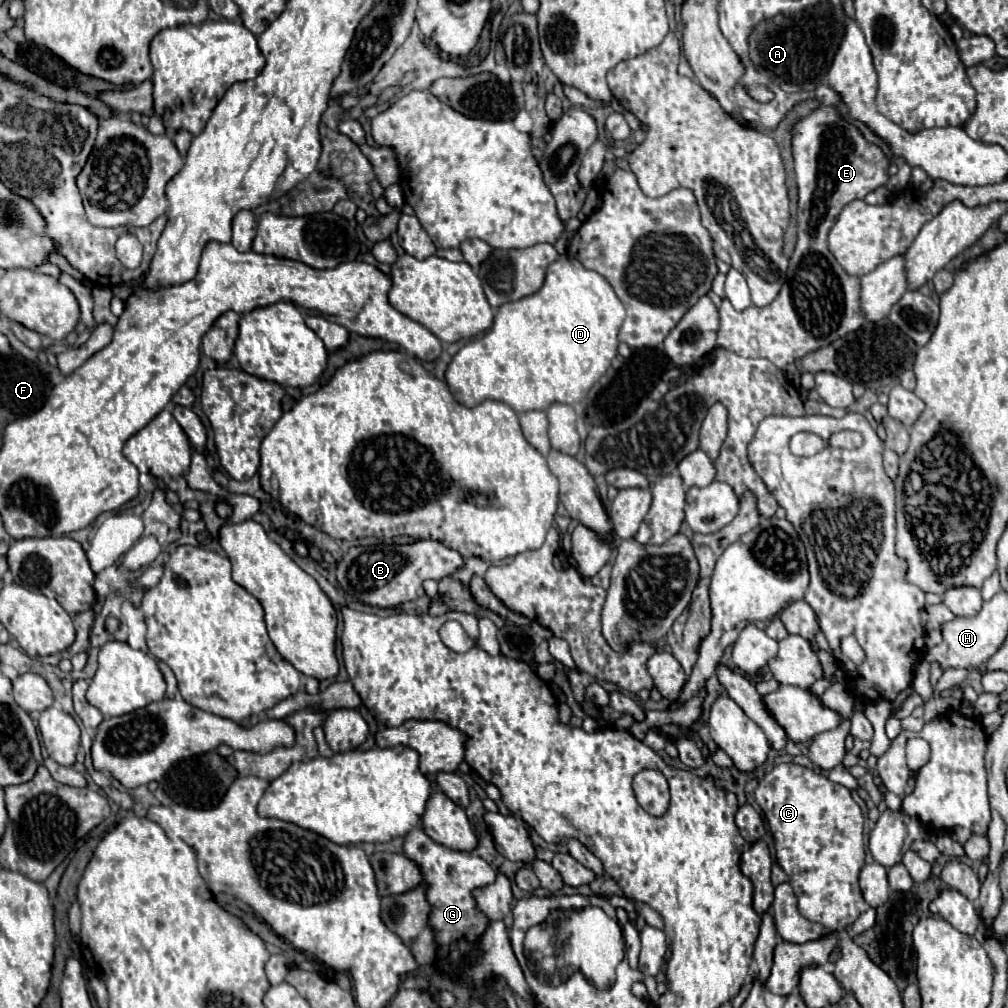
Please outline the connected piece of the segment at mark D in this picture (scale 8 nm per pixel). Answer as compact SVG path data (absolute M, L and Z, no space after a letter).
M560 257L560 261L554 261L554 263L548 267L548 271L546 271L546 281L544 281L544 285L542 285L540 291L536 291L536 293L532 293L532 295L528 295L528 297L522 297L522 299L518 299L518 301L504 303L504 305L498 309L498 313L494 315L492 327L490 327L484 335L480 335L478 339L466 343L466 345L452 357L450 365L446 367L446 383L448 383L448 387L450 387L450 393L452 393L454 399L456 399L460 405L464 405L464 407L476 407L476 405L480 405L480 403L486 401L486 399L494 399L494 401L502 401L502 403L510 405L516 413L534 411L534 409L546 411L552 403L566 403L566 405L578 403L578 401L582 401L582 399L588 395L590 387L606 373L606 369L610 367L612 359L616 357L616 353L618 353L618 329L620 329L620 325L622 325L622 321L624 321L624 315L626 315L626 313L624 313L624 305L620 303L620 299L616 297L614 289L610 287L610 283L608 283L600 273L584 269L584 267L580 265L580 261L576 261L576 259Z

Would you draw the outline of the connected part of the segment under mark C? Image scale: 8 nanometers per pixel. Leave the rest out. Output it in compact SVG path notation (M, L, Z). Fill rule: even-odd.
M794 763L776 765L764 779L758 783L754 791L756 803L767 822L776 847L776 861L790 877L790 885L798 897L800 913L830 931L848 929L860 913L864 913L870 905L864 901L862 891L858 887L858 873L864 863L866 839L864 839L864 815L858 803L852 799L850 789L832 783L828 777Z

